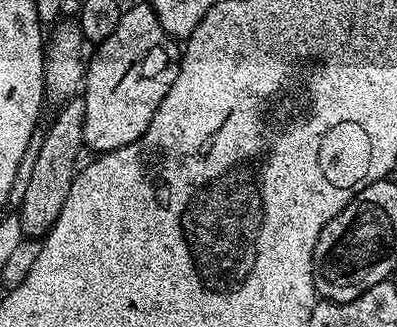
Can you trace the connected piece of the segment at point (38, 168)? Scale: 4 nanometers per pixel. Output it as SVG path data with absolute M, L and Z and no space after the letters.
M81 97L68 99L56 108L57 116L49 123L45 136L36 144L37 156L33 159L33 168L29 171L29 180L25 183L25 192L21 195L21 229L26 236L44 237L55 225L59 213L63 209L63 201L67 201L67 193L71 193L73 179L77 176L79 162L77 158L83 152L83 117L85 116L85 100Z

